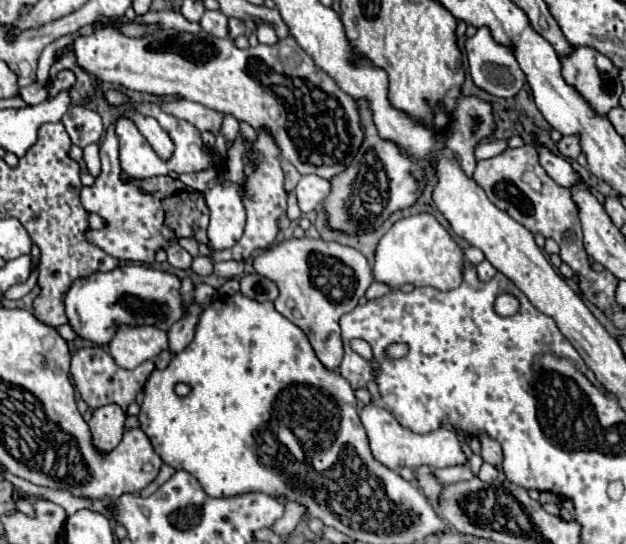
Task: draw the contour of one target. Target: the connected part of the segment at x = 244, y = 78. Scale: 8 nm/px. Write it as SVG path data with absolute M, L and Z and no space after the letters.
M103 29L91 35L75 37L73 43L55 53L55 61L67 53L75 53L75 63L99 81L153 95L177 95L201 103L209 109L231 113L239 121L249 123L255 131L269 131L281 151L281 157L285 157L301 175L315 173L323 179L337 177L349 167L357 147L361 147L365 137L361 131L361 115L357 111L357 103L345 95L337 83L325 75L325 71L315 67L313 59L309 59L309 55L301 51L297 43L293 43L293 37L277 41L275 45L259 43L257 47L237 49L229 39L219 39L205 31L189 35L163 29L135 39L121 35L117 29Z

